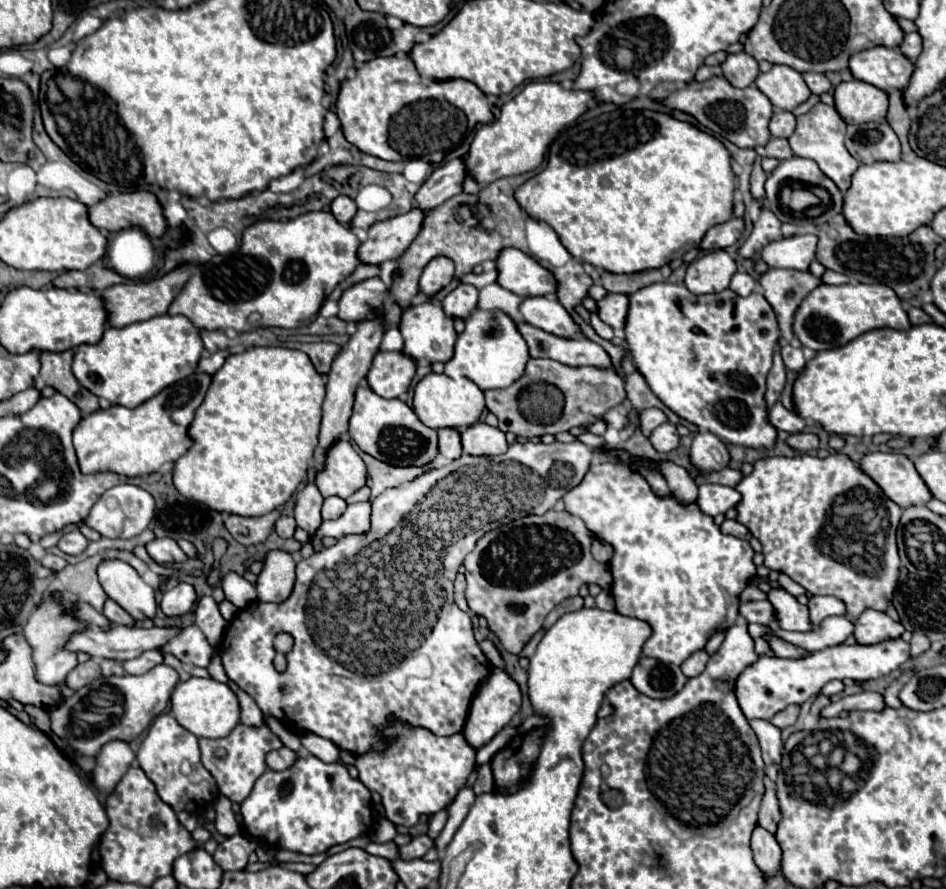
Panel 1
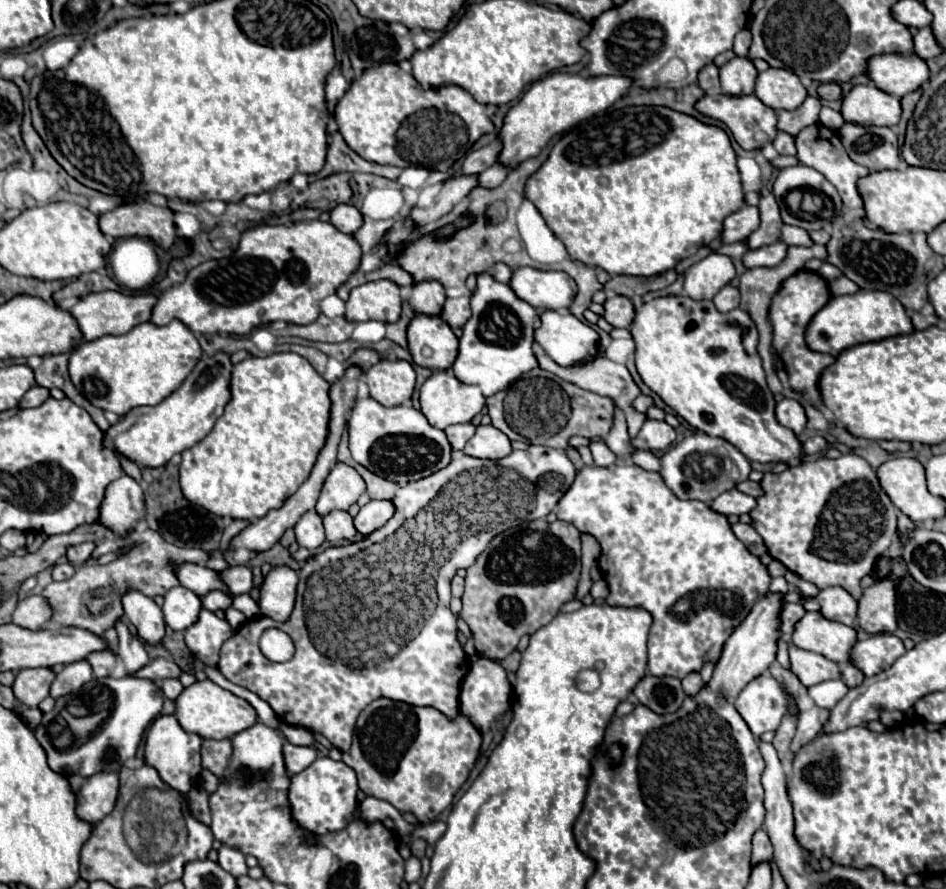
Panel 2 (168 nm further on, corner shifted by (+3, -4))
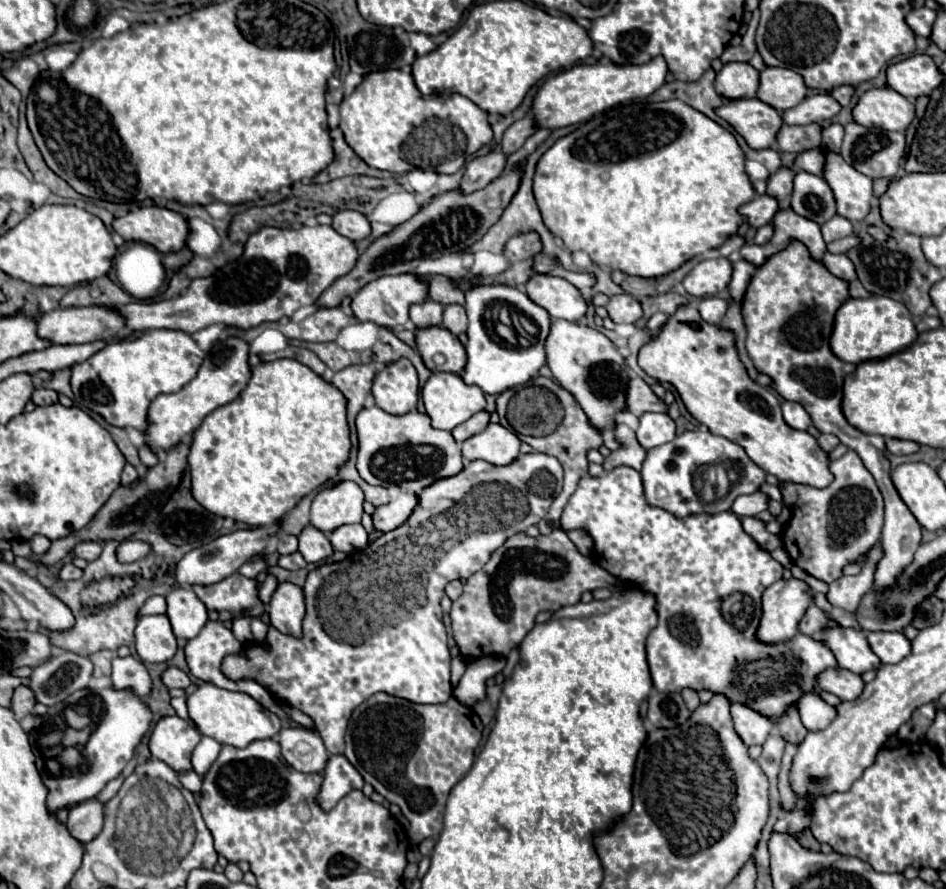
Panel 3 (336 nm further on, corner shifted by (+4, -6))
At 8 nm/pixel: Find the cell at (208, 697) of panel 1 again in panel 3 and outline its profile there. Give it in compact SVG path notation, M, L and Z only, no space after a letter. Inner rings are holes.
M201 683L189 697L187 697L187 711L191 721L197 725L201 735L207 735L221 745L233 745L233 747L247 747L251 741L275 737L283 723L281 719L263 709L253 697L245 693L233 693L227 689L219 689L213 683Z

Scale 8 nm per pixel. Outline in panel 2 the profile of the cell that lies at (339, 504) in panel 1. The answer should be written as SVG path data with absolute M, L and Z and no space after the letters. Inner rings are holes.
M332 511L330 515L326 515L324 529L326 529L326 539L332 543L354 539L358 535L358 531L354 529L352 517L346 511Z

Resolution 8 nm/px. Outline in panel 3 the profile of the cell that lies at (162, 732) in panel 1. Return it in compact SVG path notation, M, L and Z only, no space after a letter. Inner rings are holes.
M173 715L155 723L149 739L149 751L155 759L165 761L175 773L187 773L193 769L191 753L199 741L201 733L185 719Z

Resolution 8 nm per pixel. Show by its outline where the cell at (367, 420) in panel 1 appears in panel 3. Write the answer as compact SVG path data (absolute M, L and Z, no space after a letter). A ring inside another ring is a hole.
M377 405L361 409L357 419L357 471L369 485L399 485L409 491L423 491L429 483L455 475L463 467L461 449L449 431L431 427L425 413L409 411L405 415L391 415Z

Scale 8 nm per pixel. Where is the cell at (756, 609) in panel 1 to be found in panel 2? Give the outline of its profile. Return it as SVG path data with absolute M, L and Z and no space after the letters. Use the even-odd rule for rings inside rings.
M786 603L782 607L782 613L780 613L780 621L782 621L782 635L784 639L788 641L788 637L794 633L794 625L804 617L806 609L798 603Z

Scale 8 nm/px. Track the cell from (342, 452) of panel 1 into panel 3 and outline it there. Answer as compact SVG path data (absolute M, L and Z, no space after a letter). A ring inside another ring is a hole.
M337 481L321 489L311 505L311 525L329 535L345 523L359 523L363 515L363 491L353 481Z

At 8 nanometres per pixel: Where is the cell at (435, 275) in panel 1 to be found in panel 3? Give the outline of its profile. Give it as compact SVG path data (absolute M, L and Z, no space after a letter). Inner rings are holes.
M425 299L423 303L415 303L409 309L411 321L421 329L421 327L431 327L431 325L441 325L443 319L443 305L431 299Z

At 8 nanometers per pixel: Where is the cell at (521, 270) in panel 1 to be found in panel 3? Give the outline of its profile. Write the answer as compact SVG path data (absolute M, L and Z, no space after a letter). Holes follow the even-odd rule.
M533 275L525 283L527 297L543 307L551 317L581 321L587 311L587 303L581 291L563 277Z

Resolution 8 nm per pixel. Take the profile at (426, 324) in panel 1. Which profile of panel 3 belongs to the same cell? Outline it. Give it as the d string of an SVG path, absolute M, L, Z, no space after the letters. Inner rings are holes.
M425 327L415 331L417 349L421 353L421 359L427 369L431 371L449 371L449 373L461 373L467 361L465 347L461 341L451 333L445 331L445 327ZM441 355L445 363L435 363L433 359Z

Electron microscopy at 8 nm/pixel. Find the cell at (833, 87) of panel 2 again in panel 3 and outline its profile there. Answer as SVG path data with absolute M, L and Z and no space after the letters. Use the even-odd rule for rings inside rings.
M843 85L843 87L835 87L833 91L831 91L831 97L839 103L839 105L849 105L849 101L851 101L851 95L853 95L853 87L849 87L849 85Z

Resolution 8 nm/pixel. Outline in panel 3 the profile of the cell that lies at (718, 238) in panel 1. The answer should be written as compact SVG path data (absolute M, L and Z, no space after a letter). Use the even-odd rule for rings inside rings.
M759 195L753 201L741 205L739 213L745 217L747 225L757 229L757 227L763 227L765 223L769 223L773 219L773 215L777 213L777 201L769 195Z

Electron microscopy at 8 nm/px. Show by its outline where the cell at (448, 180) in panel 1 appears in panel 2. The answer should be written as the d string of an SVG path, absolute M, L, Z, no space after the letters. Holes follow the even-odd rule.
M500 139L492 141L492 143L490 143L488 147L484 147L484 149L472 151L472 153L466 157L466 161L464 161L462 173L466 173L466 175L470 175L470 173L482 173L484 169L488 169L488 167L492 167L492 165L496 163L500 151L502 151L502 141L500 141Z

